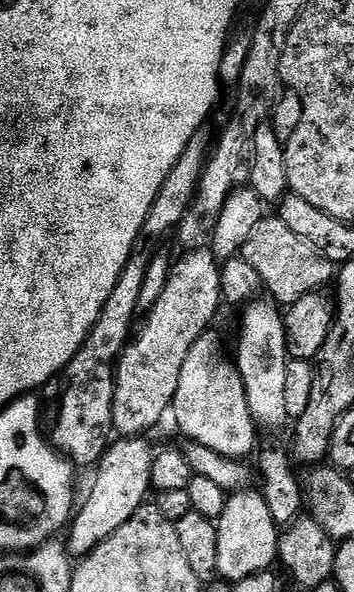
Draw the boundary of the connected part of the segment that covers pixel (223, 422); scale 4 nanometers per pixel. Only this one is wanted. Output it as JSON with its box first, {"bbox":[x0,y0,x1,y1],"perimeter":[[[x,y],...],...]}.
{"bbox":[172,333,255,460],"perimeter":[[[214,333],[202,334],[200,340],[192,344],[188,360],[184,360],[184,368],[180,368],[172,418],[178,421],[183,439],[204,444],[204,448],[212,448],[212,452],[220,452],[220,456],[246,460],[250,453],[255,453],[254,418],[250,415],[238,367],[231,355],[230,358],[226,355],[221,336]]]}

